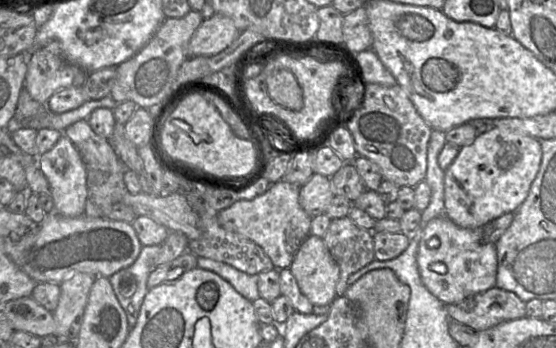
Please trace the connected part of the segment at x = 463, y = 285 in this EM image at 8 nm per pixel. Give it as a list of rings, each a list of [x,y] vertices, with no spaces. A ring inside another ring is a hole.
[[[446,215],[431,219],[423,228],[417,251],[417,265],[424,286],[446,305],[458,304],[496,284],[495,243],[484,242],[481,229],[462,228]],[[432,238],[439,240],[437,247],[429,246],[428,243]]]

